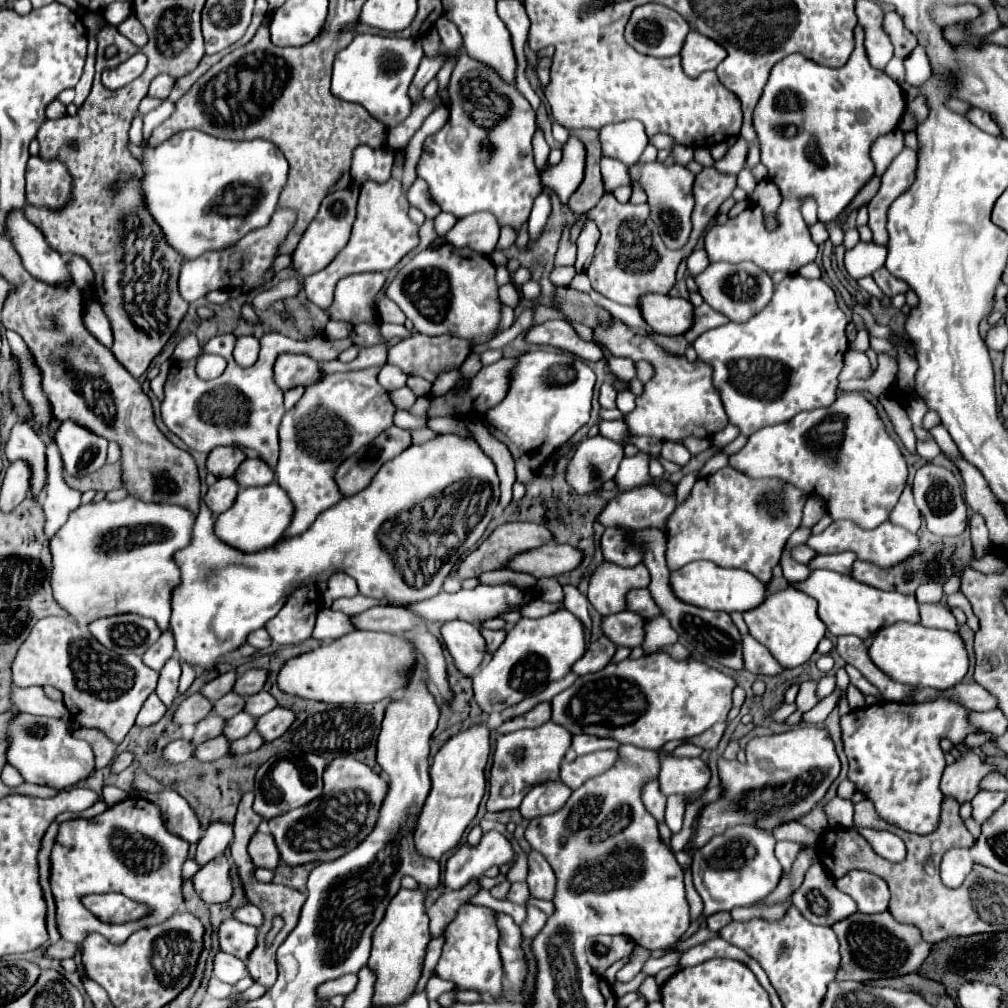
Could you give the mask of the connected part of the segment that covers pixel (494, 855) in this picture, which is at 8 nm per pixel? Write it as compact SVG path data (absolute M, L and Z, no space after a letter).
M485 832L477 846L461 846L445 864L441 884L447 890L461 890L467 882L479 878L487 868L511 862L515 856L511 842L499 832Z

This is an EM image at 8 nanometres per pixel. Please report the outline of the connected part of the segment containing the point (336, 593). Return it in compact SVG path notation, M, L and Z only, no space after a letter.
M333 574L331 578L329 578L329 588L327 588L327 592L323 594L323 602L325 602L325 606L331 606L331 602L333 600L337 600L337 598L343 598L343 596L355 596L359 590L357 590L357 582L351 578L351 576L347 576L347 574Z

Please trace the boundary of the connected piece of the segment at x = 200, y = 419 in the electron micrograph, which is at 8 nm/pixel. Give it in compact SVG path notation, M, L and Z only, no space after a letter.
M223 334L215 336L203 346L205 354L219 354L227 360L225 372L215 380L201 380L195 374L195 360L189 362L173 362L167 384L165 384L165 400L161 404L161 418L165 426L177 434L191 450L197 452L211 452L213 448L221 444L239 446L245 452L253 452L259 458L263 458L271 468L275 468L279 458L279 438L277 430L281 424L281 418L285 414L283 410L283 390L273 380L273 364L277 354L281 352L303 352L313 356L317 362L325 360L337 360L339 352L347 350L353 342L349 338L333 342L327 338L311 338L307 342L291 340L283 334L265 334L261 338L261 352L259 360L249 366L241 368L233 360L233 346L235 336Z

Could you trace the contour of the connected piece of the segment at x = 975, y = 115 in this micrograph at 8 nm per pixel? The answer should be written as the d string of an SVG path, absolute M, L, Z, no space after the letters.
M971 108L969 110L969 114L967 114L967 118L977 126L977 128L981 128L981 130L985 130L987 134L993 134L993 136L1001 136L1001 130L999 130L999 126L991 120L991 116L987 114L987 112L983 112L983 110L979 110L979 108Z

